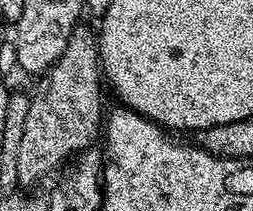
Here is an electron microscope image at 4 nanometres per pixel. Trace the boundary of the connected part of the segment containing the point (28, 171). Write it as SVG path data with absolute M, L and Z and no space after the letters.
M77 25L72 35L66 41L66 49L62 49L62 57L54 61L54 65L44 72L39 80L40 88L31 96L26 125L23 126L22 141L18 150L17 177L21 184L40 183L47 175L55 176L60 166L63 168L73 157L93 146L92 138L97 138L102 127L102 111L100 115L100 83L102 87L102 72L100 69L100 53L98 39L85 25Z

